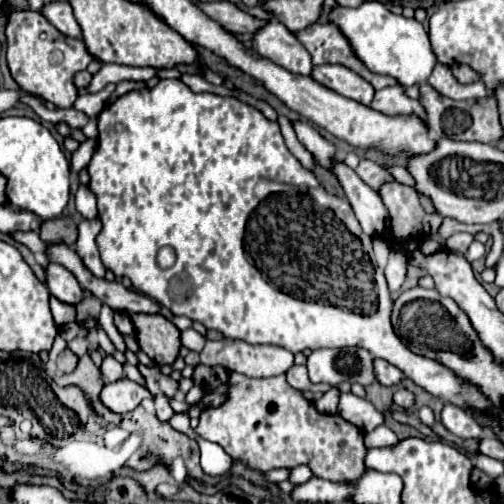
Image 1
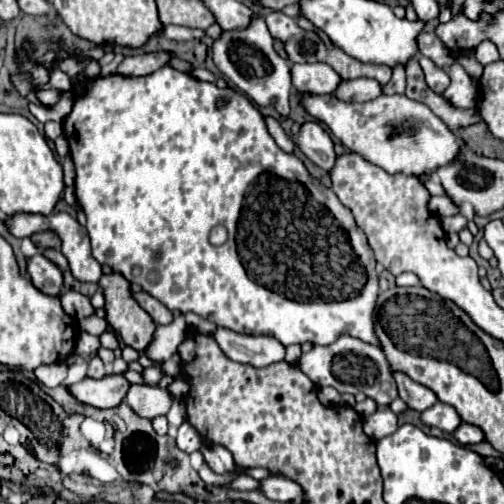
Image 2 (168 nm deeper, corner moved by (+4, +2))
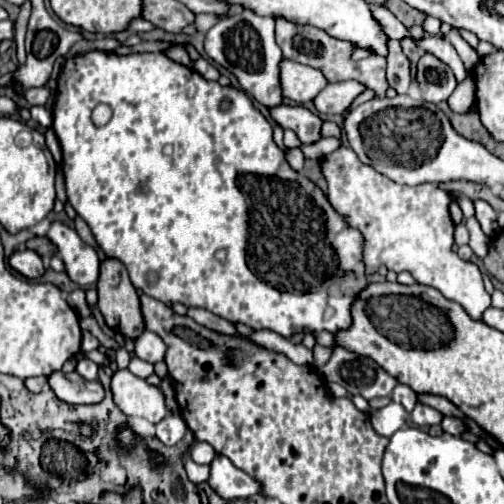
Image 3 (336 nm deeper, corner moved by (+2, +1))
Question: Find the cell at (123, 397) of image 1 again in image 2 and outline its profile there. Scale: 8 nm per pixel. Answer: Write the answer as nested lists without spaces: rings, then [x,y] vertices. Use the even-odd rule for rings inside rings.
[[[104,376],[100,380],[84,378],[78,384],[68,386],[68,390],[82,402],[94,408],[116,408],[124,402],[130,382],[124,376]]]

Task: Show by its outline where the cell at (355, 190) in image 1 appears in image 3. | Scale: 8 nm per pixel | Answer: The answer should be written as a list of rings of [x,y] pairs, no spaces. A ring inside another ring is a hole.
[[[280,103],[278,107],[270,107],[270,117],[282,127],[282,129],[292,129],[302,143],[314,143],[320,139],[320,127],[322,119],[308,111],[302,105],[284,105]]]

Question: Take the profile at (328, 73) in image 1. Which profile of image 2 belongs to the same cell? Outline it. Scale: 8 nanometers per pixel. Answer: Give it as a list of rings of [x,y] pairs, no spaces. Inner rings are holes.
[[[292,64],[292,86],[302,94],[334,94],[342,78],[328,64]]]

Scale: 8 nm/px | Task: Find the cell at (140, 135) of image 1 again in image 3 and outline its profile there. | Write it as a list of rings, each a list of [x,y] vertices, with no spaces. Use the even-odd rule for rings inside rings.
[[[88,51],[76,57],[68,57],[66,63],[62,65],[52,117],[54,117],[52,129],[62,147],[62,171],[64,171],[68,201],[76,209],[76,213],[88,223],[104,255],[114,257],[126,265],[130,273],[130,281],[136,289],[168,305],[178,301],[184,303],[186,307],[202,307],[212,311],[214,315],[224,317],[230,323],[240,321],[258,331],[270,329],[280,333],[282,337],[290,337],[300,331],[312,333],[322,329],[334,333],[340,329],[348,329],[352,325],[350,307],[358,297],[360,289],[364,289],[368,283],[364,263],[362,263],[362,243],[364,243],[362,235],[356,229],[352,229],[334,211],[326,195],[312,181],[308,181],[288,165],[284,151],[272,139],[270,121],[252,105],[250,97],[244,91],[234,87],[222,87],[218,81],[208,81],[194,69],[174,63],[172,59],[166,57],[166,53],[118,55],[108,51]],[[224,99],[230,101],[228,109],[220,107]],[[98,103],[110,105],[114,113],[104,127],[96,127],[90,119],[90,113]],[[220,247],[228,249],[224,261],[214,257],[214,251]],[[148,273],[156,273],[158,279],[154,283],[148,283],[146,279]]]

